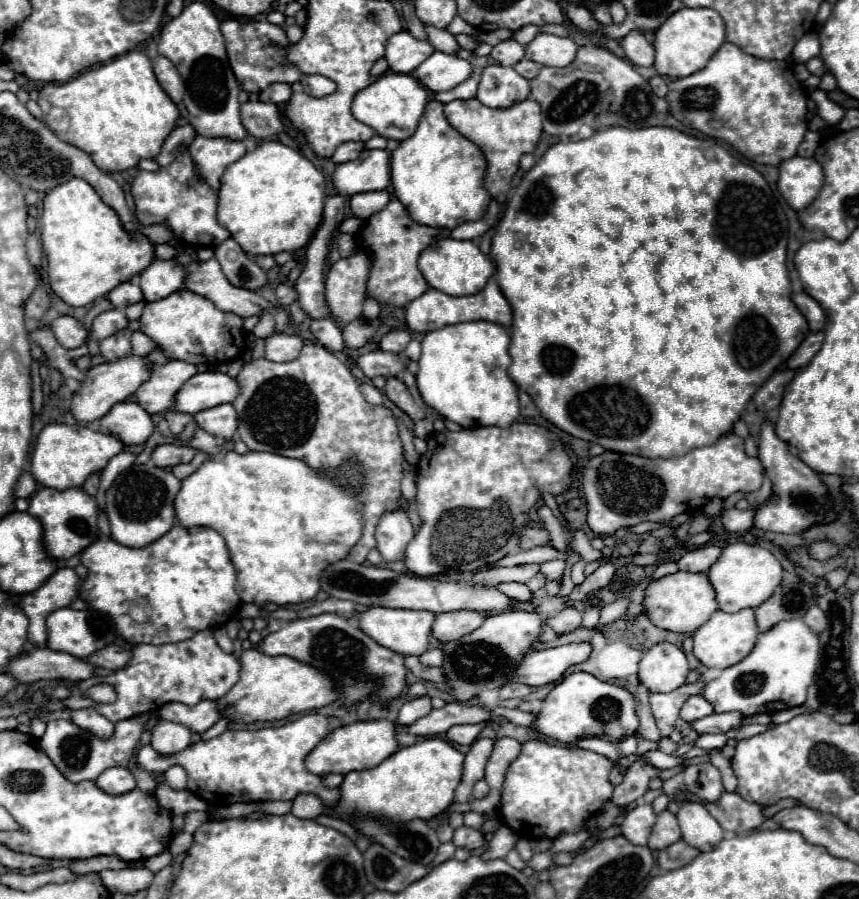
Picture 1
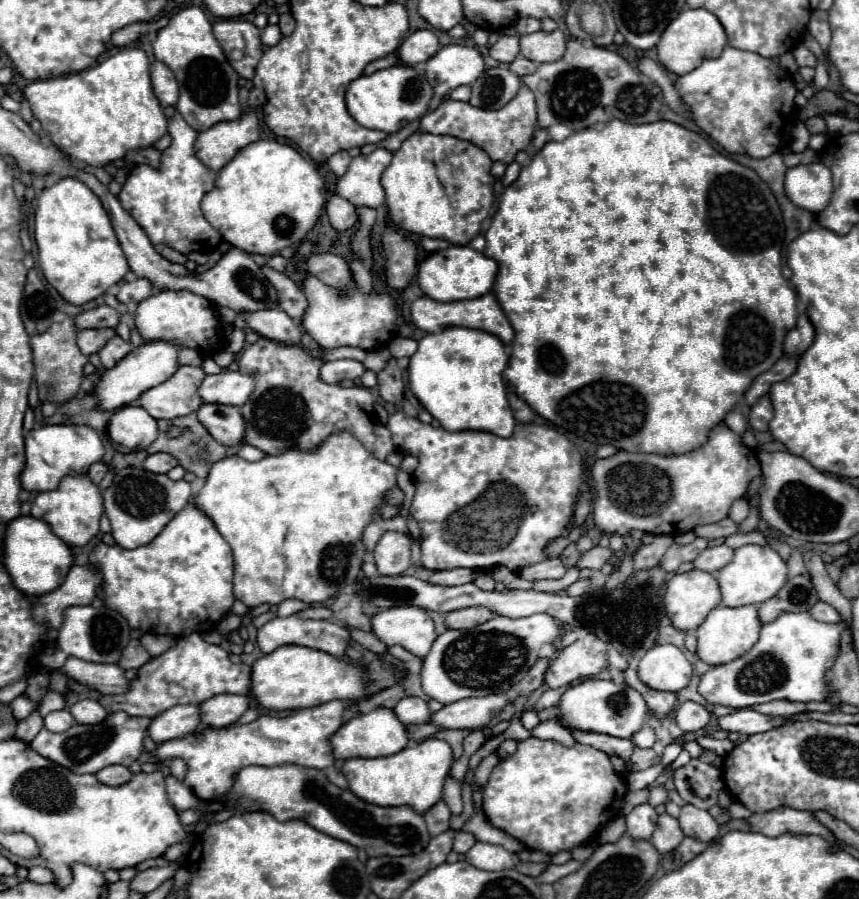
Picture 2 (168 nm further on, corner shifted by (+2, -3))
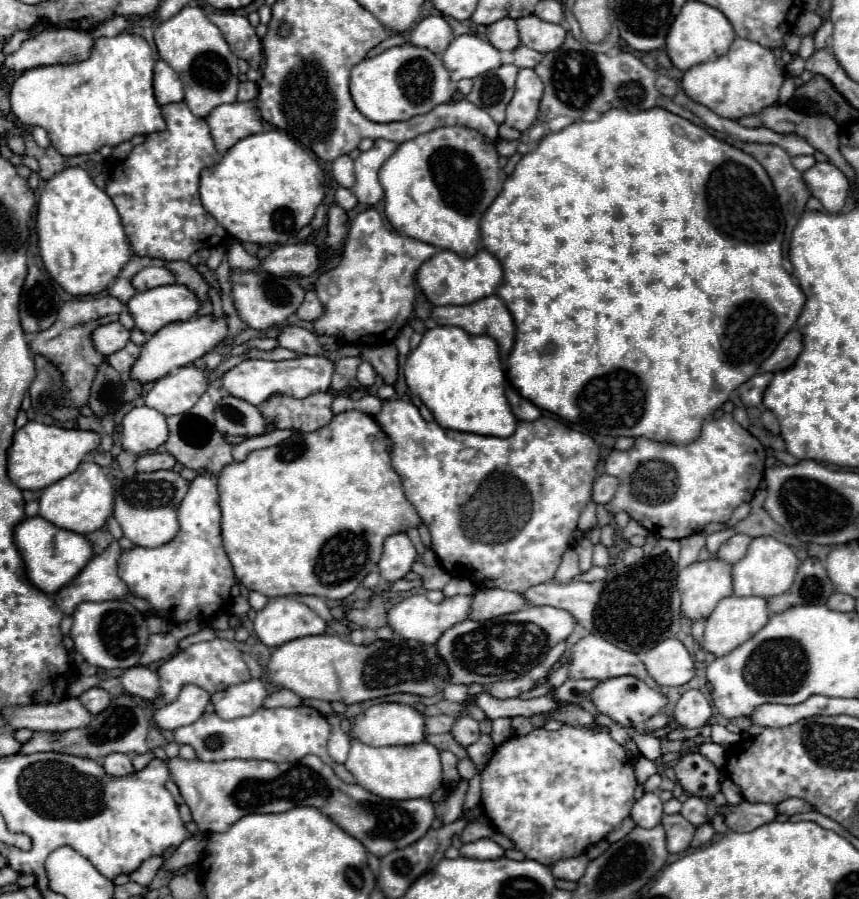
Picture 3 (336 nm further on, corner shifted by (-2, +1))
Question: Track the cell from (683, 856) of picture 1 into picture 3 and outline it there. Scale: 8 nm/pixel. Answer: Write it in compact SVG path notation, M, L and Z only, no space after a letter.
M701 824L699 828L697 828L697 832L695 832L695 838L693 838L693 848L699 848L699 846L705 846L705 844L709 844L711 840L713 840L713 836L715 836L715 830L713 830L713 826L711 824Z

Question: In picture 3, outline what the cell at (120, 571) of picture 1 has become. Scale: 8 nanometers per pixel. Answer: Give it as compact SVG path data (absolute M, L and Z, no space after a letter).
M197 474L197 478L191 480L189 492L179 506L179 526L181 526L179 534L169 544L163 544L157 548L135 546L131 550L121 552L119 576L129 586L131 594L145 598L159 616L163 618L169 616L169 620L175 624L195 620L195 618L209 622L215 616L215 612L227 608L225 604L231 600L229 590L235 584L235 574L221 542L221 510L219 510L217 482L213 482L209 474Z

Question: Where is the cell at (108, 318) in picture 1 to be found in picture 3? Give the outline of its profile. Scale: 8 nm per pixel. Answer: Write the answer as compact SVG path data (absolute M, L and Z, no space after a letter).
M101 296L101 298L91 298L91 300L71 300L61 306L55 324L49 330L43 330L31 338L29 348L35 354L41 354L43 358L47 358L61 372L63 386L65 386L61 390L61 396L55 400L51 400L49 396L43 396L43 404L57 402L59 406L73 406L73 408L81 408L87 404L89 388L93 384L93 378L95 378L99 366L103 364L103 356L97 354L97 350L93 346L91 332L97 326L119 318L121 310L123 310L123 304L113 296Z

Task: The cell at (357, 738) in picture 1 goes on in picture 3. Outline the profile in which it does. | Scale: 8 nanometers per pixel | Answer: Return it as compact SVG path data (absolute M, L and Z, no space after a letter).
M383 702L367 708L363 714L351 720L351 738L361 740L369 746L395 746L395 744L417 744L425 738L425 722L423 714L407 704Z

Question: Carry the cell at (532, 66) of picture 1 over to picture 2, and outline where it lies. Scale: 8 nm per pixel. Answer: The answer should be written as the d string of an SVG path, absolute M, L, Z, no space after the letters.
M519 56L509 64L509 70L513 70L517 76L527 76L527 74L533 74L537 70L537 64Z

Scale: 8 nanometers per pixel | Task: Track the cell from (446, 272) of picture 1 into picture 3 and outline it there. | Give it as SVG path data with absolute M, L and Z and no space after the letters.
M439 250L417 272L417 284L433 306L473 304L485 296L493 296L501 280L503 280L503 272L499 260L485 250L477 252L473 258L461 258L455 252Z

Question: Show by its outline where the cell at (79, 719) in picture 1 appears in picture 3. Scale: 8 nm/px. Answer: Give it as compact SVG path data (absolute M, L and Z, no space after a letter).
M89 688L87 692L83 692L83 694L79 696L79 700L85 704L85 708L89 708L89 712L97 714L97 712L103 712L103 710L109 706L111 696L109 696L109 692L103 690L103 688Z

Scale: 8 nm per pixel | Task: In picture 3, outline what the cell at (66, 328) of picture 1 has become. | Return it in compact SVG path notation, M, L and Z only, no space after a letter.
M111 322L111 324L99 326L93 332L93 344L103 356L109 356L109 354L125 348L125 344L129 342L129 336L131 336L131 332L127 328L123 328L119 322Z

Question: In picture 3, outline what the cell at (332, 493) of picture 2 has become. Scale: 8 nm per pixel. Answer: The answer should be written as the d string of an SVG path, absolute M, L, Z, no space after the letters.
M349 410L349 412L333 416L333 420L327 426L323 426L315 432L309 432L309 434L295 432L291 438L279 442L277 446L255 450L243 462L227 464L217 478L217 486L219 486L219 506L221 506L221 512L223 512L221 536L223 536L225 552L231 560L231 564L233 564L235 578L247 590L261 592L267 598L289 596L289 594L313 594L313 596L321 596L321 598L327 598L327 600L339 600L341 602L349 594L353 594L355 588L363 582L363 578L369 572L377 570L377 562L381 558L385 538L389 538L397 532L407 532L409 528L421 526L419 514L417 512L413 514L413 504L405 498L405 492L401 488L401 480L393 472L387 446L389 446L389 436L381 430L381 426L377 424L377 420L373 416L359 412L359 410Z

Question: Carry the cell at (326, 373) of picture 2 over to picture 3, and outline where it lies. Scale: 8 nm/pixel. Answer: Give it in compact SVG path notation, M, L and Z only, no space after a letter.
M299 356L293 360L281 360L281 362L267 362L267 360L243 360L235 368L231 368L225 376L221 386L241 400L247 400L249 404L261 406L269 396L283 394L291 398L307 398L317 392L327 392L331 386L331 376L335 372L333 360L325 356Z

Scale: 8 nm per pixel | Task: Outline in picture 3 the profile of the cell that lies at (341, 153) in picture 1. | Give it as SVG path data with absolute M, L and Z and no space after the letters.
M341 156L333 162L333 178L337 180L339 186L351 188L355 184L355 174L353 174L353 160L349 156Z

